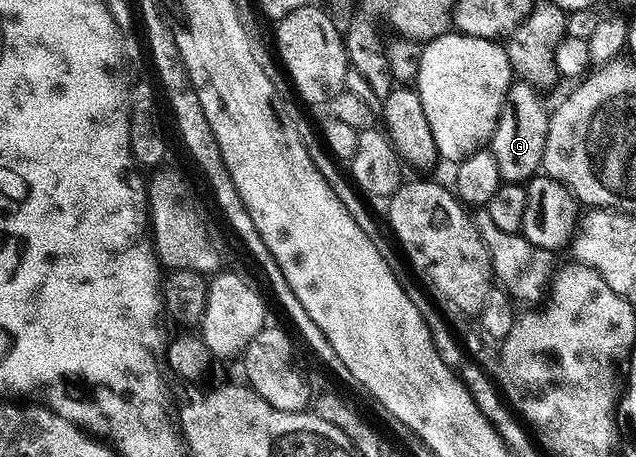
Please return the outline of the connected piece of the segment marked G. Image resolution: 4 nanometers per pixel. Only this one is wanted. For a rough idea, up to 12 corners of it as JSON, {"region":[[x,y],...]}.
{"region":[[513,80],[490,151],[504,183],[541,172],[549,110]]}

